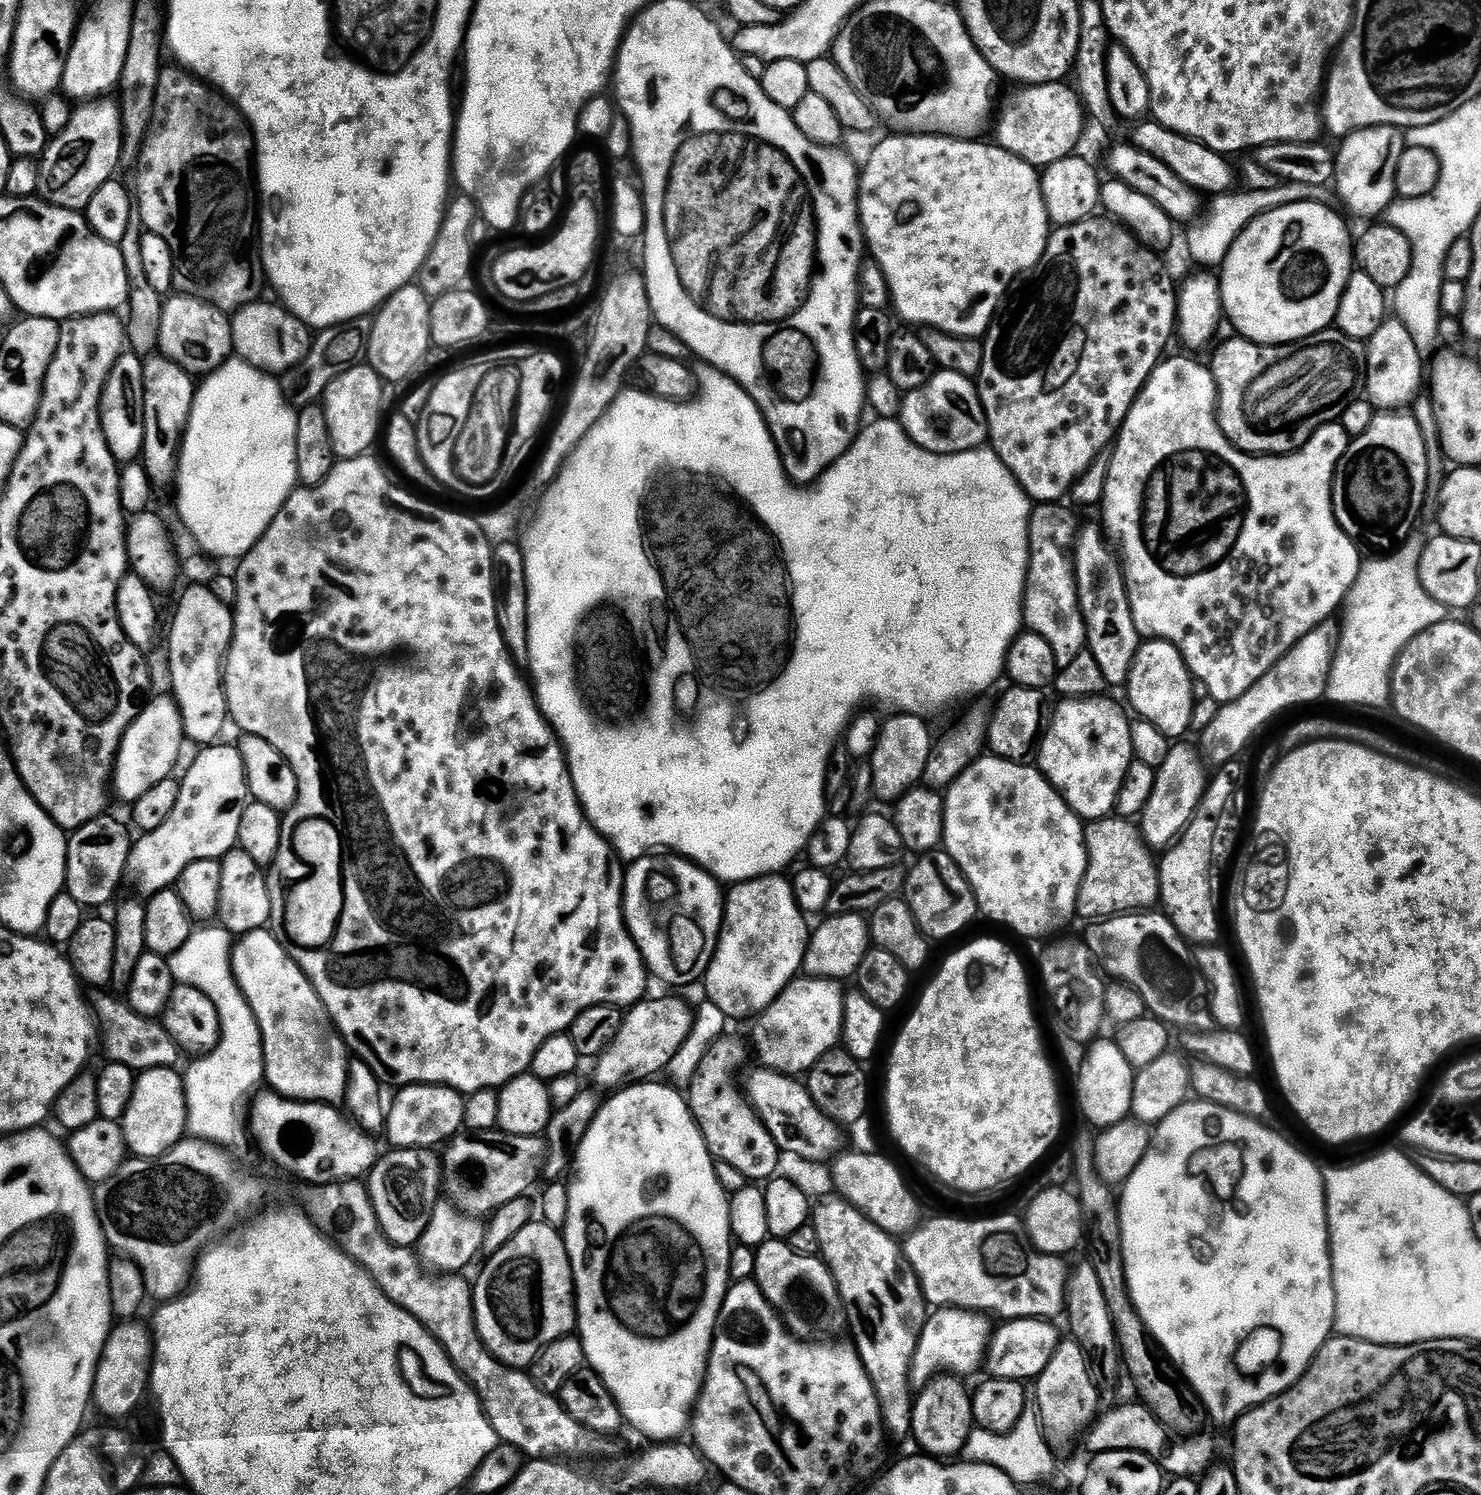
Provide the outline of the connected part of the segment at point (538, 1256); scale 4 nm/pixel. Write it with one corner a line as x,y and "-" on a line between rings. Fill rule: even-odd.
543,1222
528,1224
502,1250
487,1257
484,1277
475,1281
472,1301
476,1311
476,1329
484,1345
510,1368
531,1369
548,1344
577,1331
576,1280
572,1277
572,1263
564,1245
563,1235

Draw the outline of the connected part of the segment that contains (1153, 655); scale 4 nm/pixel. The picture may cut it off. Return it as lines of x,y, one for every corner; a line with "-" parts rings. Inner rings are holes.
1145,639
1132,663
1126,691
1135,715
1146,722
1154,722
1162,734
1170,738
1184,738
1192,727
1192,684
1194,677
1182,654
1169,640

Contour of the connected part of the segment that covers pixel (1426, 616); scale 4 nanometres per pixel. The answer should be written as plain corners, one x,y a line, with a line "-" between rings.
1413,534
1391,554
1363,565
1350,593
1350,632
1342,636
1342,649
1328,675
1327,699
1336,704
1357,704
1360,708
1380,708
1392,698
1392,669
1400,652
1422,630
1446,619
1446,609
1422,586
1420,559
1425,537

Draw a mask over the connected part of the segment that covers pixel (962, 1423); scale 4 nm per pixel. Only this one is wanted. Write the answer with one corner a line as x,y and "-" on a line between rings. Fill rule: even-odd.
942,1374
934,1378
926,1389
921,1391
912,1410
912,1433
913,1439
923,1447
927,1455
937,1458
957,1457
966,1446
974,1429
972,1419
973,1393
954,1374

